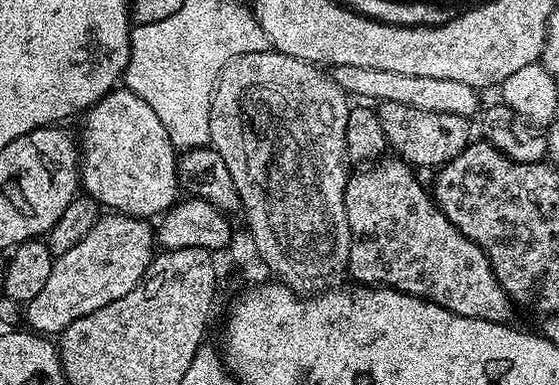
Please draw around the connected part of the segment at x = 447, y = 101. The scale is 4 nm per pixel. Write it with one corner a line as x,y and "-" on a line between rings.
341,65
331,70
330,76
333,81
339,83
345,93
368,103
382,101
402,103
418,111
449,113
469,119
475,118
476,108
478,108
477,113
481,108
481,94
458,79
430,79
426,75
398,75
398,71
378,71
378,67
342,67

